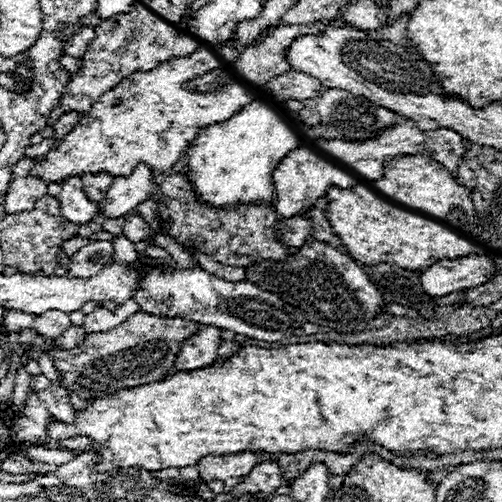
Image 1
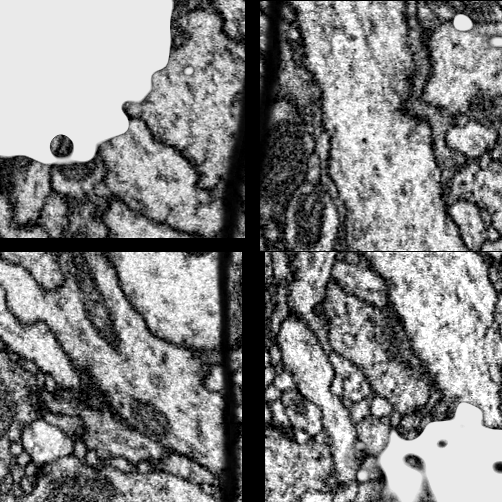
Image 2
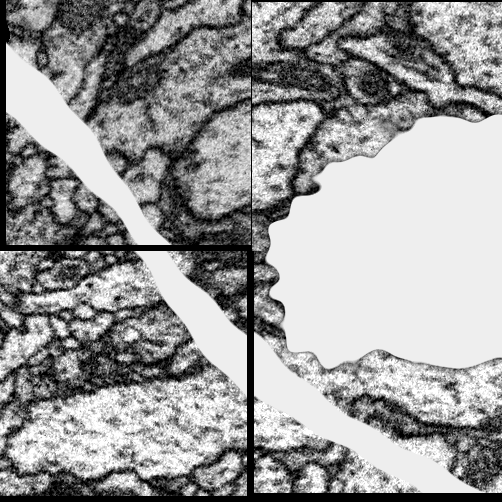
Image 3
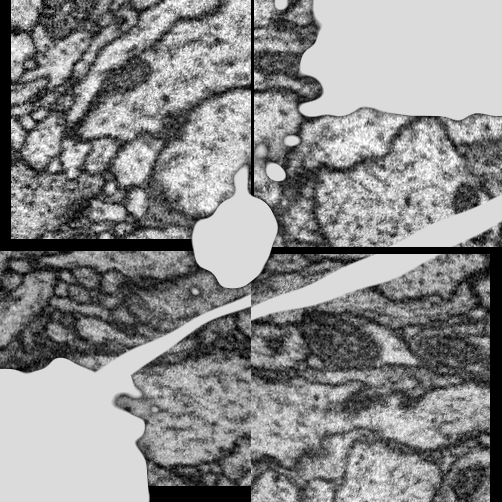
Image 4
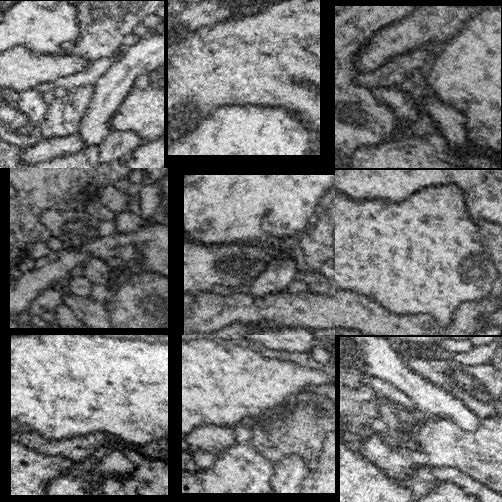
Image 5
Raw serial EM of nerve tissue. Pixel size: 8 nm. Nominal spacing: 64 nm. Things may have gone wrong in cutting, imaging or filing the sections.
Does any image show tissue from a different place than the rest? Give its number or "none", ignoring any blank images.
none

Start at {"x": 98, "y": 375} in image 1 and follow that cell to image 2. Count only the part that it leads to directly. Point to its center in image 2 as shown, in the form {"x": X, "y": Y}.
{"x": 376, "y": 341}

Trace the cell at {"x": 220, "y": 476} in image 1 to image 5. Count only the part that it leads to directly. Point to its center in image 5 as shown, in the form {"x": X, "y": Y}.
{"x": 211, "y": 438}

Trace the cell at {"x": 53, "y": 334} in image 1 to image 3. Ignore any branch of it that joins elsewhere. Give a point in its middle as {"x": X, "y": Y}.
{"x": 19, "y": 344}

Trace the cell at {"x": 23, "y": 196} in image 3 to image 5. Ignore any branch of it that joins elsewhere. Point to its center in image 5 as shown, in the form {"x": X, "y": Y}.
{"x": 66, "y": 115}

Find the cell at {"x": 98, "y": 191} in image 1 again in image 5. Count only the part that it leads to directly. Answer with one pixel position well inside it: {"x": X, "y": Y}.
{"x": 119, "y": 143}

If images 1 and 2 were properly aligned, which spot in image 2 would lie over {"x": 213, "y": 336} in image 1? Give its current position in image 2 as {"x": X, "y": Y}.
{"x": 344, "y": 272}

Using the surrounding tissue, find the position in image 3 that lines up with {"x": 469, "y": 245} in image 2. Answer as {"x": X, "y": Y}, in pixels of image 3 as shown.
{"x": 194, "y": 470}

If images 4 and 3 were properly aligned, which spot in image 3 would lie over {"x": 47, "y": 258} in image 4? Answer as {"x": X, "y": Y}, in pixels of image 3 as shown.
{"x": 46, "y": 298}

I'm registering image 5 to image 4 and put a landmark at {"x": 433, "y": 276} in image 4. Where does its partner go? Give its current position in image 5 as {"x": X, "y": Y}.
{"x": 430, "y": 299}

